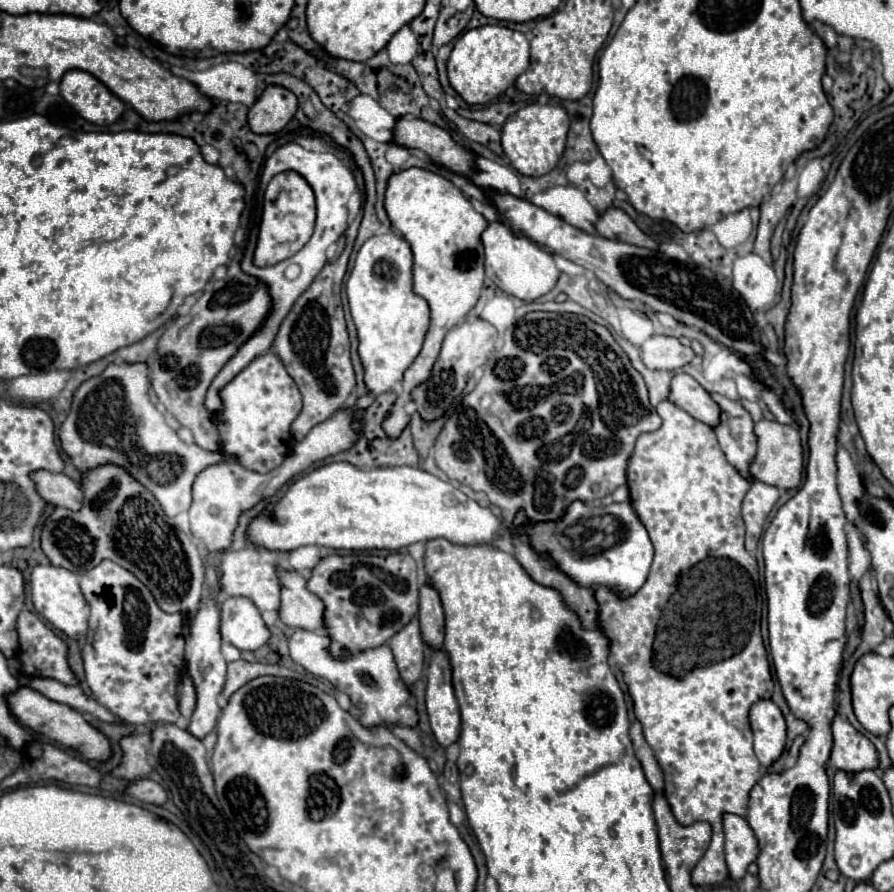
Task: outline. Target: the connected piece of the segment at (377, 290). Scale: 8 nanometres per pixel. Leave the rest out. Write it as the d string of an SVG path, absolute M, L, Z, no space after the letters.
M384 233L384 235L370 237L356 255L354 269L352 269L350 279L346 283L346 293L348 293L348 301L350 301L352 319L354 319L356 329L358 329L358 339L360 339L358 351L360 351L360 359L362 359L364 371L366 371L364 379L366 379L366 387L370 389L370 393L366 397L358 399L354 409L364 409L374 401L376 395L392 389L394 383L402 381L404 371L412 365L414 357L418 357L418 353L422 349L422 341L426 337L426 329L430 325L428 303L424 297L416 295L412 289L412 249L410 249L410 243L396 233Z

